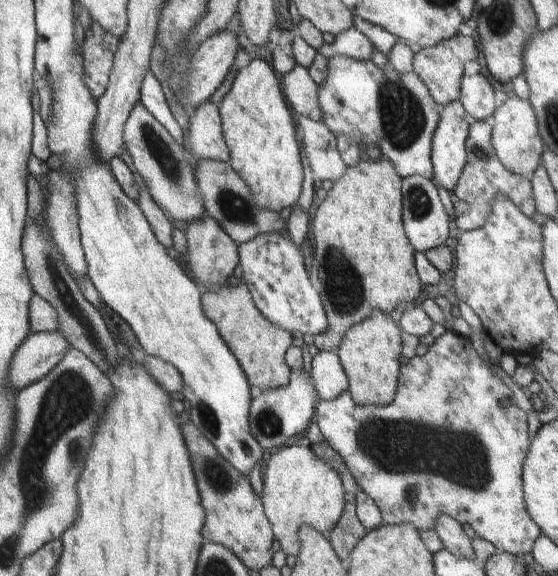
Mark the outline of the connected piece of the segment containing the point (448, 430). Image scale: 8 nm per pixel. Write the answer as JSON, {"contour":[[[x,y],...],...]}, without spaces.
{"contour":[[[446,331],[444,335],[440,335],[438,339],[434,339],[434,343],[428,347],[426,355],[422,357],[412,357],[406,365],[400,367],[400,375],[398,375],[398,385],[396,385],[396,393],[390,405],[356,405],[350,397],[348,391],[342,391],[338,397],[330,399],[330,401],[320,401],[316,411],[314,411],[314,423],[318,425],[324,441],[342,457],[344,465],[348,467],[348,471],[352,473],[356,485],[374,501],[374,505],[378,507],[384,525],[412,525],[416,531],[434,531],[436,527],[436,519],[440,515],[452,517],[454,521],[458,521],[460,525],[470,525],[472,531],[476,533],[476,537],[492,543],[496,547],[496,551],[502,553],[510,553],[514,557],[522,557],[526,553],[532,553],[532,545],[534,541],[542,535],[542,531],[538,529],[538,525],[530,519],[526,505],[524,505],[524,493],[522,493],[522,465],[526,461],[526,453],[530,449],[530,433],[528,433],[528,425],[526,425],[526,413],[522,413],[514,403],[512,403],[512,391],[492,373],[492,369],[488,367],[486,361],[482,361],[474,349],[470,347],[468,339],[462,339],[458,333],[454,331]]]}

